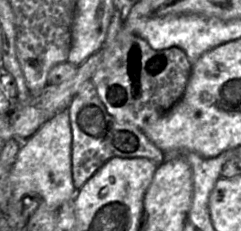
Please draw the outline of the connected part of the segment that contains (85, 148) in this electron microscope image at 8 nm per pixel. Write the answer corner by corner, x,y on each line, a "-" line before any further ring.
92,81
81,86
68,107
68,113
72,131
71,161
75,189
79,190
103,164
114,157
146,158
158,166
164,162
164,152
141,129
127,122
119,122
107,112

